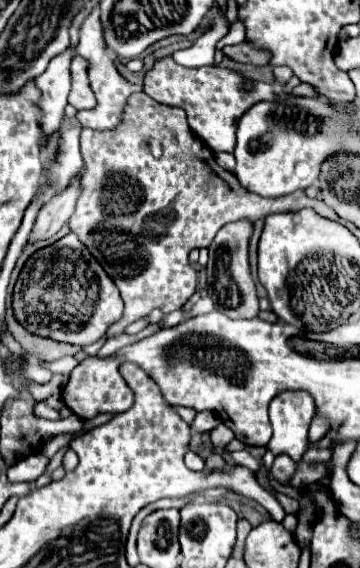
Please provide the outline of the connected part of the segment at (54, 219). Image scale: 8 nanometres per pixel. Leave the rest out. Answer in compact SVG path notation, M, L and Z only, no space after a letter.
M83 171L79 175L75 175L71 179L71 183L61 193L57 193L49 203L45 203L41 207L37 221L35 221L35 227L31 231L31 237L29 237L31 241L53 237L67 223L69 215L75 211L79 195L81 195L79 191L83 191L81 177L83 177Z

